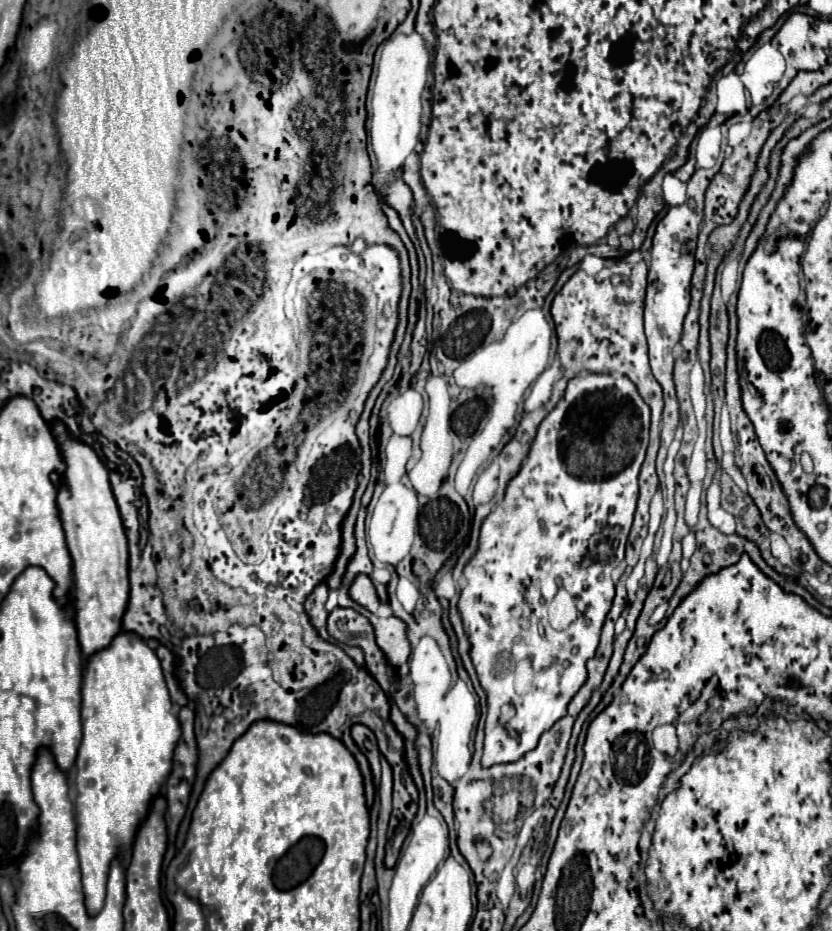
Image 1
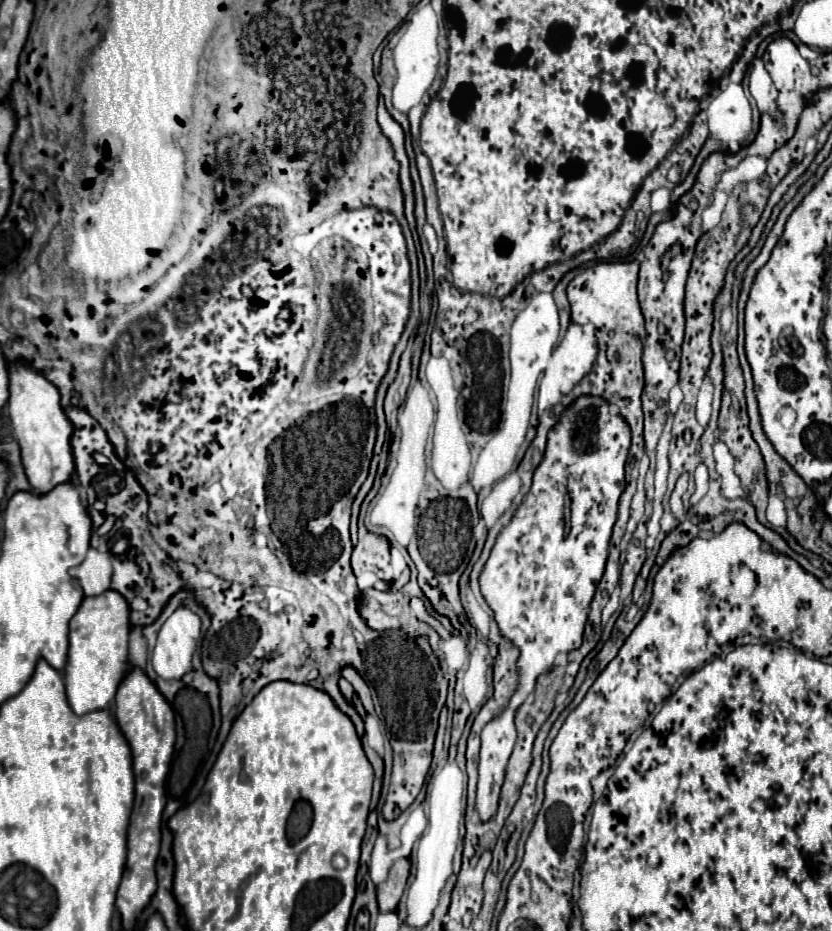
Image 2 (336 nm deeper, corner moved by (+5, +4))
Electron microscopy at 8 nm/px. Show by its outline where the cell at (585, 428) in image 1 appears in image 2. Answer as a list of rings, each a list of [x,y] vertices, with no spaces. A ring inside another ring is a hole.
[[[579,396],[571,402],[559,422],[551,428],[547,436],[547,448],[543,460],[533,472],[533,484],[525,500],[519,504],[511,522],[499,532],[497,542],[491,550],[491,556],[479,576],[479,586],[485,602],[495,614],[495,622],[503,638],[511,640],[517,648],[519,658],[515,662],[515,690],[509,702],[501,712],[485,724],[481,732],[479,759],[479,786],[477,786],[477,812],[483,820],[489,820],[495,814],[499,790],[503,784],[503,772],[511,750],[517,740],[515,714],[517,708],[535,692],[537,678],[549,674],[555,664],[567,656],[571,650],[577,650],[583,640],[583,628],[587,624],[589,604],[593,600],[597,584],[603,576],[605,562],[609,556],[611,530],[617,518],[617,502],[625,488],[625,462],[631,446],[631,428],[621,414],[609,412],[609,402],[601,396]],[[569,492],[573,512],[571,512],[571,530],[563,536],[563,496]]]

